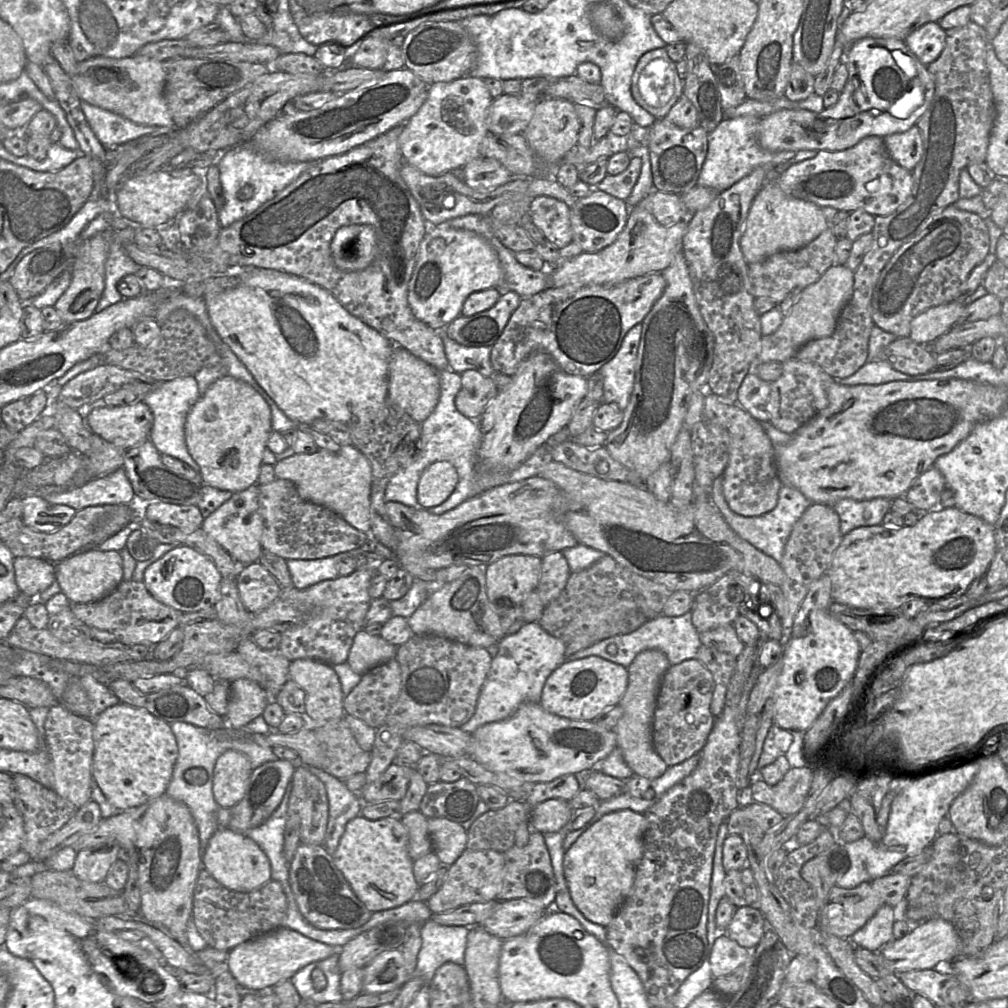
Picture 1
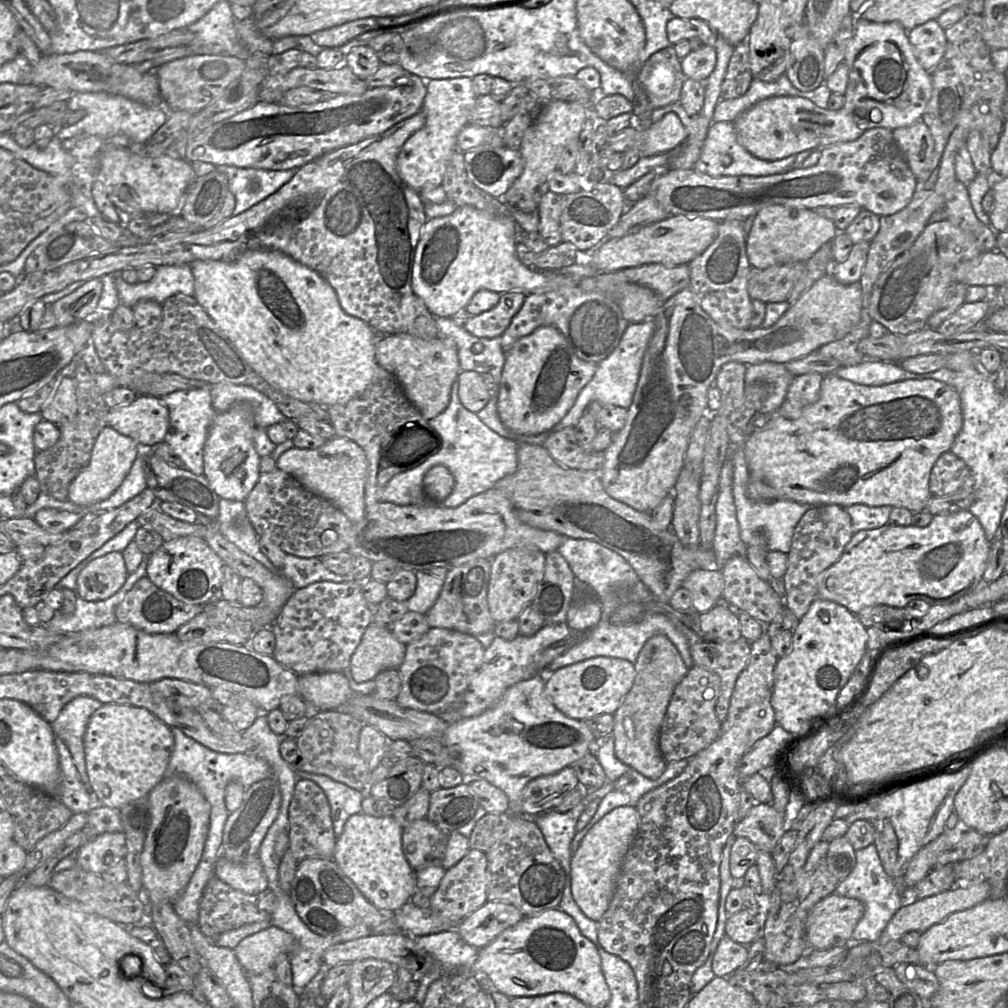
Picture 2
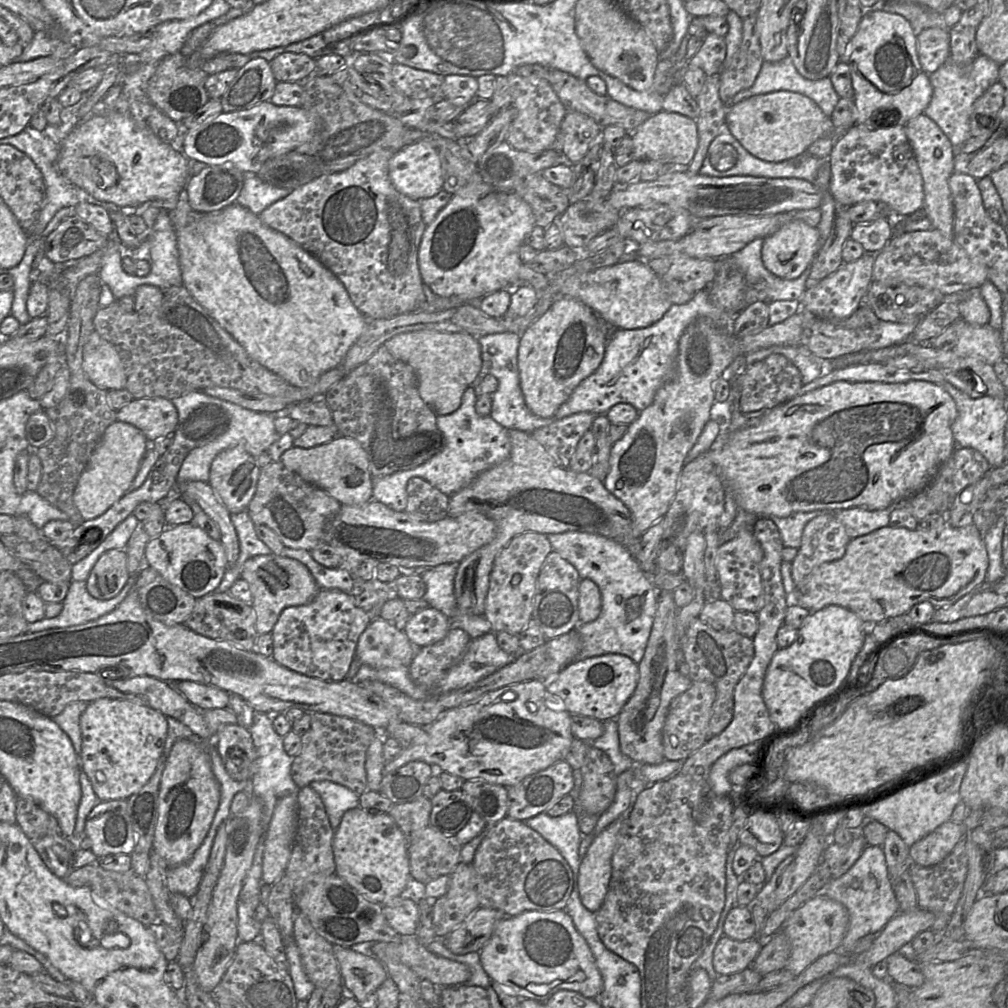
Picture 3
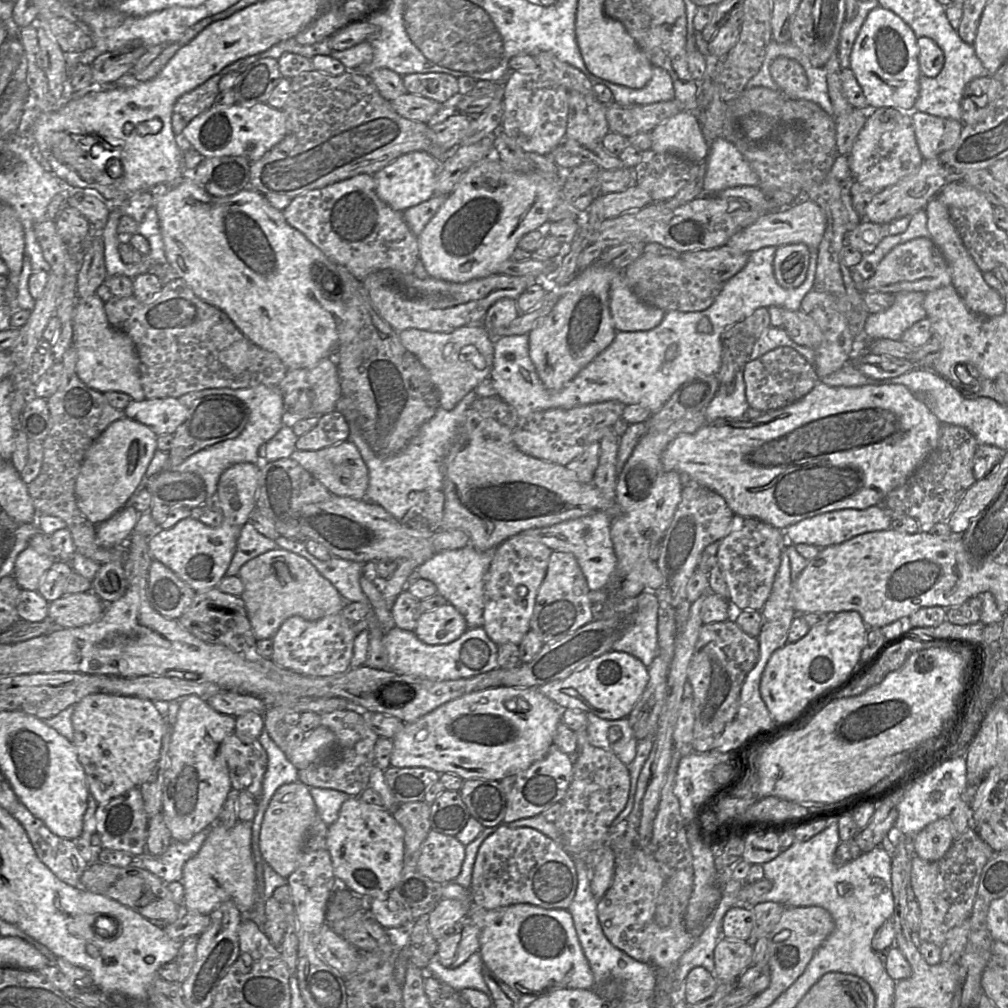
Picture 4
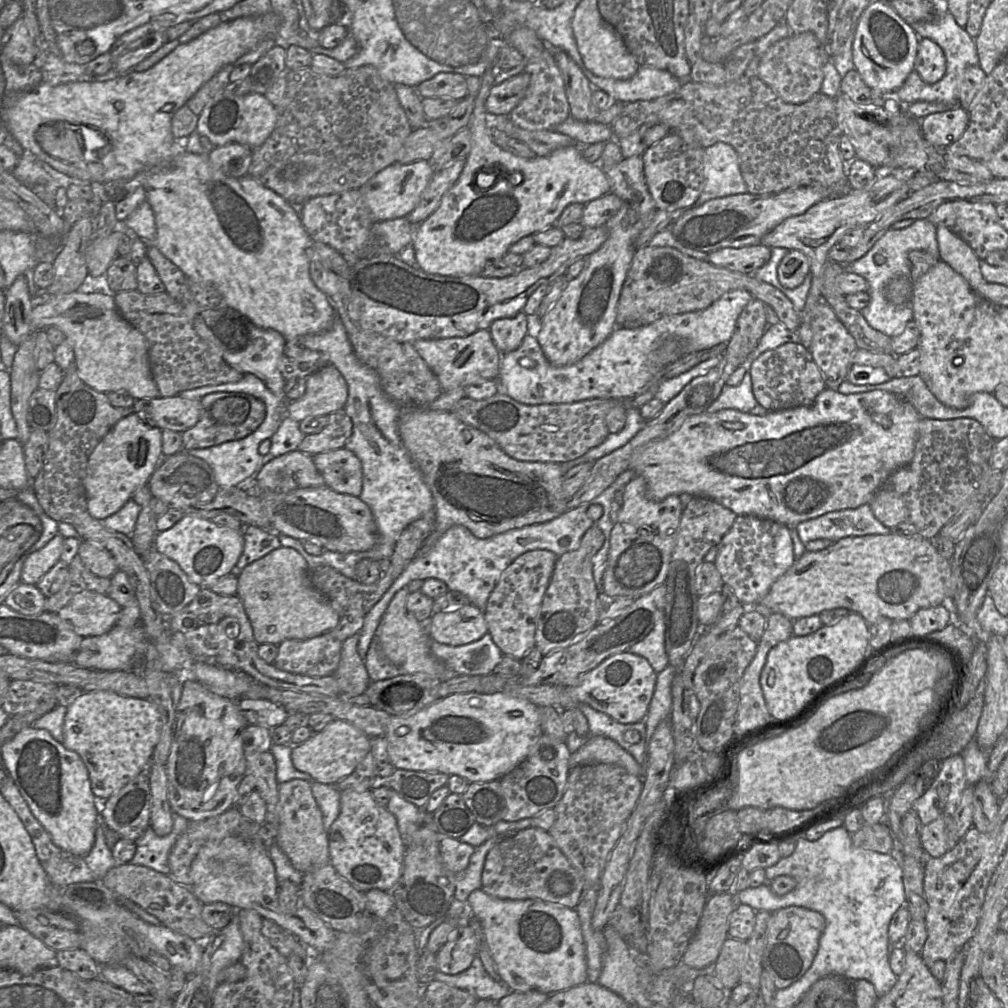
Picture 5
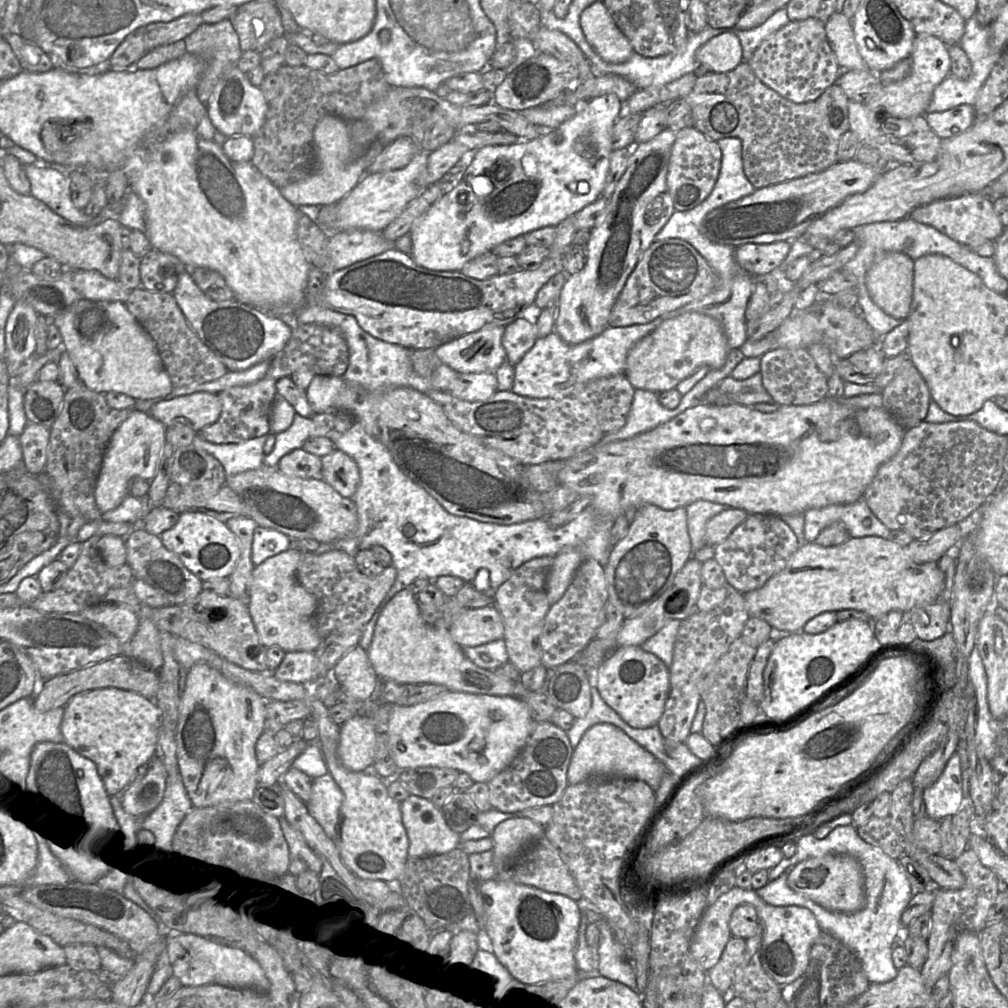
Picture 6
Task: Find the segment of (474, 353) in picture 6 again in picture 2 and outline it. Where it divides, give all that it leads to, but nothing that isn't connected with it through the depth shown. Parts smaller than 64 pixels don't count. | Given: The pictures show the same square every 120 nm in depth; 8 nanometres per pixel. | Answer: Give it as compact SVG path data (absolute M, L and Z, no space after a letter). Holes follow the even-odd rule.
M410 334L379 335L376 359L380 367L396 377L407 399L427 421L448 407L452 385L461 372L457 347L451 339L424 340Z

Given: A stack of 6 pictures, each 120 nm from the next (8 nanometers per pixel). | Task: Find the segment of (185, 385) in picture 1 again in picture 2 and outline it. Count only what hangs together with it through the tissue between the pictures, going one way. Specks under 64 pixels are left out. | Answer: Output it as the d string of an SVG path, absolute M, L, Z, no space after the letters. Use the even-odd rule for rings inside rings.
M210 385L191 390L178 390L160 397L160 400L169 411L169 427L163 441L182 460L185 469L199 476L204 475L203 447L208 429L217 413L212 406Z

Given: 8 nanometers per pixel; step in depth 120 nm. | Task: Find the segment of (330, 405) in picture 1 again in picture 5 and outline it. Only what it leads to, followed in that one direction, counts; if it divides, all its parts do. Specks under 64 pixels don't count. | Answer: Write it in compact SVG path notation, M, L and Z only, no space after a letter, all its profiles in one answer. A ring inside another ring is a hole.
M177 152L164 169L151 175L142 186L156 224L156 238L152 243L188 280L215 287L228 307L245 315L263 329L281 333L287 342L307 334L328 329L336 318L336 311L326 294L317 287L310 275L306 249L310 245L299 214L290 203L265 187L249 174L233 178L213 168L208 154Z

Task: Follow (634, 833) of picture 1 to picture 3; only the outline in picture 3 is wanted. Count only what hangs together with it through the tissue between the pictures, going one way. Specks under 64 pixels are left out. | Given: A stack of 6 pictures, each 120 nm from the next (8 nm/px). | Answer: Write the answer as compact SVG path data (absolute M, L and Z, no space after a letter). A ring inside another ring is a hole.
M619 818L605 828L591 843L582 858L577 887L582 904L596 913L604 902L612 872L612 856L623 826Z

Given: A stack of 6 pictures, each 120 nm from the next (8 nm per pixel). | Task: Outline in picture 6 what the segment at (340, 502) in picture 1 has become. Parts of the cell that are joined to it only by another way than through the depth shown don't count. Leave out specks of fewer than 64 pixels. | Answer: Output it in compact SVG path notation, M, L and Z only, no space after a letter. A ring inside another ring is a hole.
M335 449L322 456L322 479L341 496L351 498L360 483L360 471L357 463L347 453Z

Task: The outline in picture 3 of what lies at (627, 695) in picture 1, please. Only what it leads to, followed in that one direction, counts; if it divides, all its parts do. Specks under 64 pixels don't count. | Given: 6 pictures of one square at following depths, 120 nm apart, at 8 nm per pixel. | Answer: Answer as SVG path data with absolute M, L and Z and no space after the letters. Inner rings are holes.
M657 591L657 611L654 624L644 656L638 664L639 680L634 693L615 720L618 726L620 751L634 764L655 765L665 759L662 731L669 706L693 682L688 676L682 674L678 667L675 624L679 610L673 600L672 592Z

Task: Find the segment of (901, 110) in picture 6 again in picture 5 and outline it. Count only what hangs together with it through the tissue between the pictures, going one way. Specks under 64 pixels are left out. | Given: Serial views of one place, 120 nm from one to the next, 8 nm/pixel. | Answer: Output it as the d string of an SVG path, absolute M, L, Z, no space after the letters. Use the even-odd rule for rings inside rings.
M919 38L914 69L929 84L941 80L946 72L942 48L929 38Z

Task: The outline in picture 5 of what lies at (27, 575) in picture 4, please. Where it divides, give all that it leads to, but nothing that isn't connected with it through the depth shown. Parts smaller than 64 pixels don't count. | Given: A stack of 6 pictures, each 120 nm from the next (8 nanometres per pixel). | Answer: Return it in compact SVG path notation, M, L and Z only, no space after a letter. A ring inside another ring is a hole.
M57 534L44 547L26 558L20 582L36 585L39 580L60 560L65 538Z

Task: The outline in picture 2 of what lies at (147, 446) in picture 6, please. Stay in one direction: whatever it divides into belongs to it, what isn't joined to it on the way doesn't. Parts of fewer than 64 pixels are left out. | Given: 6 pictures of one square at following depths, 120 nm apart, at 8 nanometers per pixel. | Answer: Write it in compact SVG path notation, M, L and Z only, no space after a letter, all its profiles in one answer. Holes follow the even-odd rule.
M104 427L99 433L87 466L71 482L68 500L80 506L88 506L108 498L123 482L138 455L138 444L111 428Z

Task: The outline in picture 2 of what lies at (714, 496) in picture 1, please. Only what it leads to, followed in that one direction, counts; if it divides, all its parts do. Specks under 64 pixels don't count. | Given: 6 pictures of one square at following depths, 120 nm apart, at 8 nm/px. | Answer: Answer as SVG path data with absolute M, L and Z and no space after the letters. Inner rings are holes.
M732 447L733 452L729 453L733 463L732 491L740 538L743 543L748 545L756 532L762 532L767 539L767 549L769 551L779 551L787 554L791 548L795 527L811 505L783 498L774 501L752 500L748 494L750 475L743 448Z

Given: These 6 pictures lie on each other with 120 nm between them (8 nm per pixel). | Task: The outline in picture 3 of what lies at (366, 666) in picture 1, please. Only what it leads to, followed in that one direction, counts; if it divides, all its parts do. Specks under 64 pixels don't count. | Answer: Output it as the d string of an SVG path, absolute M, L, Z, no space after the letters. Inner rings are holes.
M378 617L361 634L355 658L374 669L399 668L410 665L415 651L404 631Z

